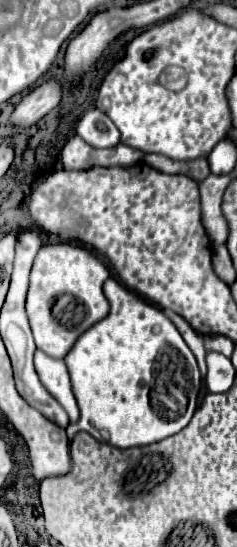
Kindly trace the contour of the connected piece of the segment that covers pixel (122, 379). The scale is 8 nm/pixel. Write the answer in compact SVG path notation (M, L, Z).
M109 278L103 284L103 292L111 304L107 318L93 324L65 356L73 394L81 410L79 422L67 426L67 438L71 440L79 430L89 432L95 440L103 440L103 434L107 434L107 444L115 448L135 448L165 440L181 432L197 408L197 396L201 388L197 360L175 324L157 306L145 302L115 278Z

